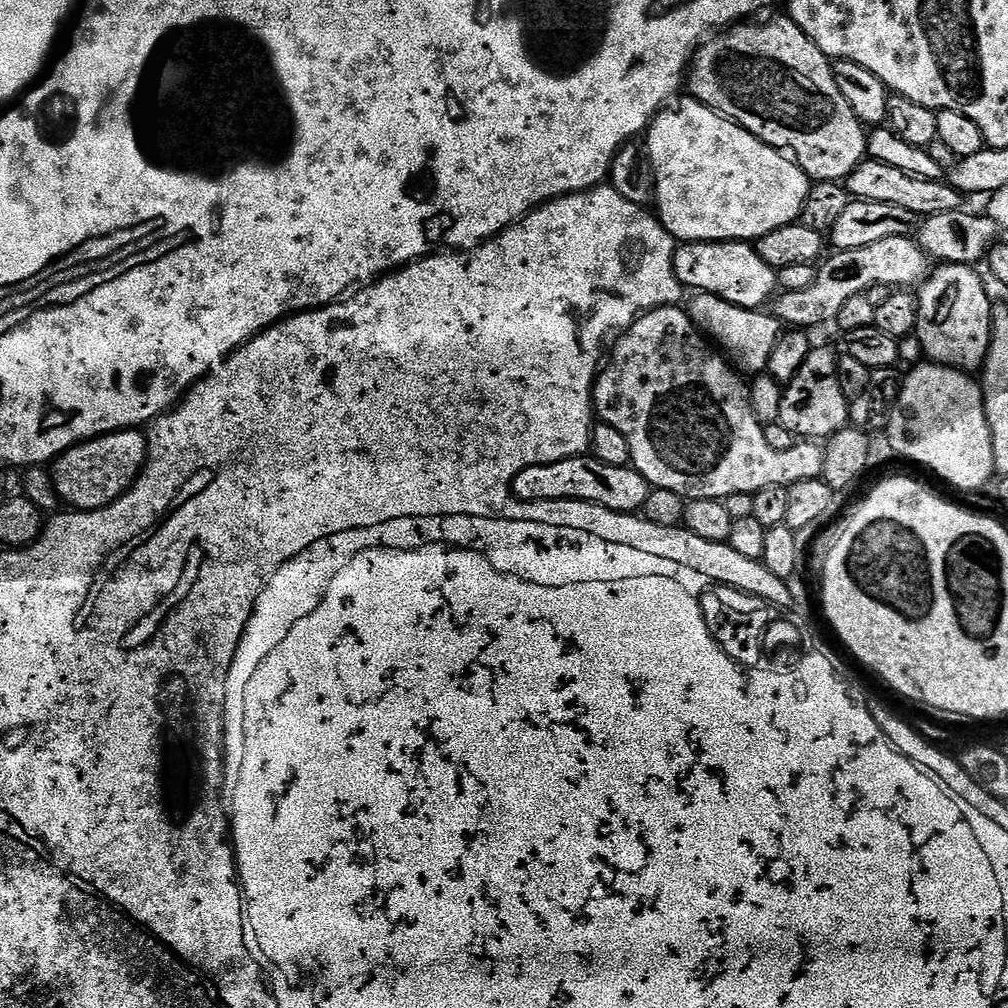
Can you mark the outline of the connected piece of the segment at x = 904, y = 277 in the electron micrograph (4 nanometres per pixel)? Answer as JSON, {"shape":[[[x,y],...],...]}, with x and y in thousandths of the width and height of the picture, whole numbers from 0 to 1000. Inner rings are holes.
{"shape":[[[900,234],[875,236],[863,244],[851,244],[847,248],[829,248],[810,266],[810,275],[800,288],[775,289],[769,295],[768,313],[775,322],[789,323],[795,327],[807,327],[813,321],[824,322],[831,308],[843,300],[843,296],[856,294],[867,284],[879,284],[886,288],[905,288],[917,281],[923,269],[922,255],[912,241]]]}

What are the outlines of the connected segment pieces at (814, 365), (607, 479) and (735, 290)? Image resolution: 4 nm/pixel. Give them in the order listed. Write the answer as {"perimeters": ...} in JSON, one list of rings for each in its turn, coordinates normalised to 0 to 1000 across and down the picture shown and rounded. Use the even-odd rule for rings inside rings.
{"perimeters":[[[[807,344],[785,378],[777,382],[773,421],[790,435],[802,438],[820,438],[828,429],[842,424],[842,394],[837,392],[831,367],[831,349],[825,345]]],[[[586,450],[577,452],[558,452],[554,458],[545,460],[525,460],[522,466],[518,466],[508,476],[508,491],[513,496],[522,500],[533,500],[534,498],[546,498],[547,496],[576,496],[582,500],[595,500],[605,508],[618,508],[620,510],[631,510],[636,507],[641,494],[647,489],[648,483],[642,474],[624,462],[601,462],[601,458],[591,455]]],[[[692,238],[676,241],[667,252],[667,272],[680,287],[690,286],[687,288],[691,291],[703,290],[728,304],[737,306],[757,307],[758,301],[762,297],[763,301],[772,290],[771,267],[760,264],[760,260],[756,260],[756,256],[752,256],[749,245],[745,241],[733,238]]]]}

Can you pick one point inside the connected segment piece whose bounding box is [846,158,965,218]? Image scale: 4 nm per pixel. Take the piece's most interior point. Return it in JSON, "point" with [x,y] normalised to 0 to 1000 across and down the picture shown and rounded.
{"point":[865,179]}

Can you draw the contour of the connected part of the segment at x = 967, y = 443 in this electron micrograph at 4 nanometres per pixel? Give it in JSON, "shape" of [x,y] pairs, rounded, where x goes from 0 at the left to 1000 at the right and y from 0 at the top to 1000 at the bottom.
{"shape":[[[914,359],[904,366],[893,385],[893,402],[885,409],[885,418],[881,421],[881,433],[885,436],[885,444],[893,452],[922,464],[929,472],[934,472],[940,480],[953,484],[956,488],[968,488],[985,479],[989,471],[986,442],[982,419],[978,415],[976,387],[967,372],[938,361]]]}

